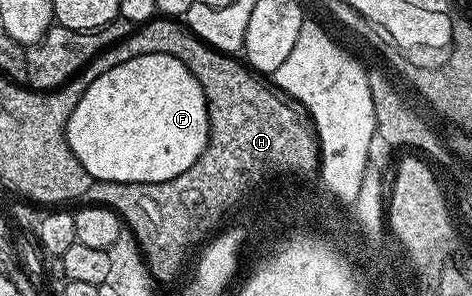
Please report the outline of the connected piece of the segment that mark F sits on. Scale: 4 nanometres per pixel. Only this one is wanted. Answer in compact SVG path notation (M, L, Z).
M151 53L126 59L94 79L70 115L65 128L68 148L93 181L146 184L162 183L190 171L208 146L208 100L194 75L174 55Z

